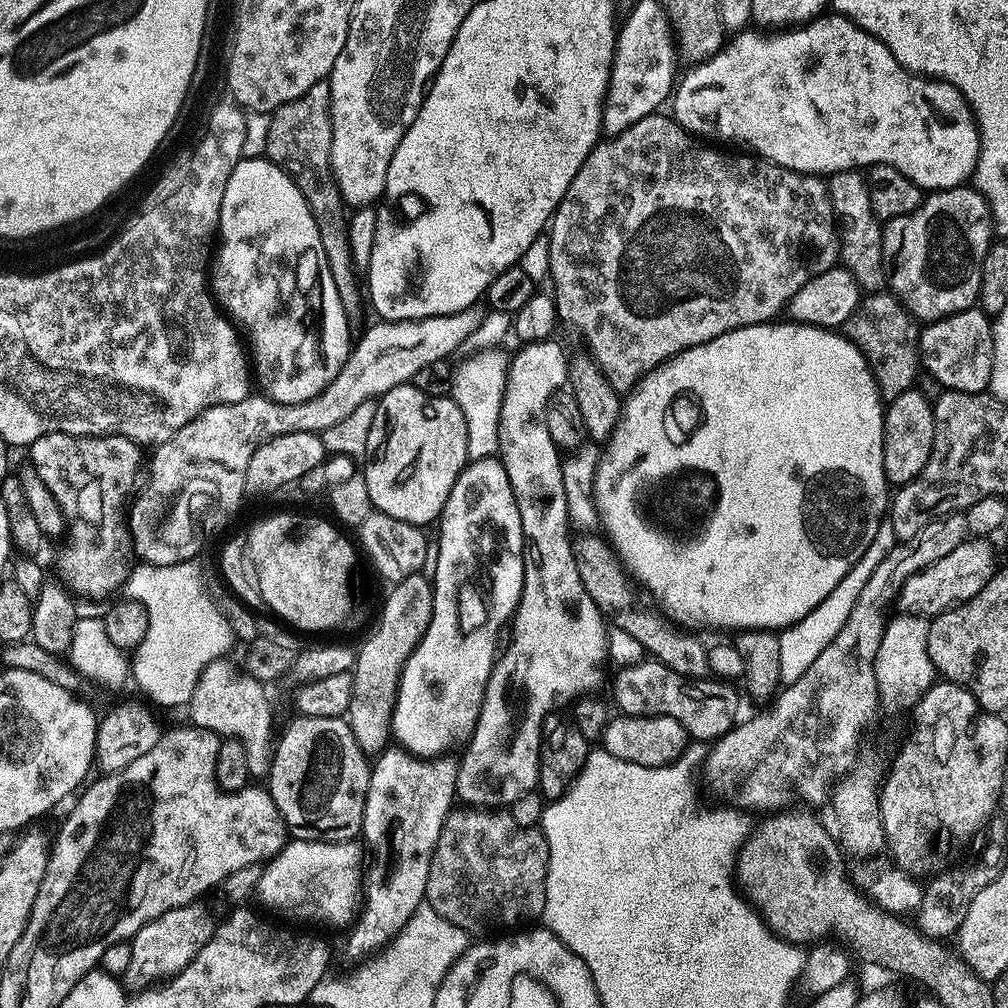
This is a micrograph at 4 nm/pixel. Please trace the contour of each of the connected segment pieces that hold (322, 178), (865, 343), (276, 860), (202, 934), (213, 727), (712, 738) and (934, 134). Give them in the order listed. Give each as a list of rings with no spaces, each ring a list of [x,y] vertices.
[[[320,80],[314,86],[310,86],[310,90],[306,90],[306,94],[302,94],[298,98],[294,98],[290,102],[286,102],[282,106],[278,106],[270,114],[270,131],[266,133],[266,156],[271,160],[273,164],[278,165],[280,169],[286,173],[286,175],[294,182],[294,186],[298,186],[298,190],[302,190],[302,198],[306,198],[306,202],[310,206],[312,211],[312,217],[314,222],[318,226],[318,234],[322,238],[322,246],[326,250],[326,262],[330,266],[330,278],[334,278],[334,286],[338,290],[338,298],[342,302],[344,307],[344,313],[348,316],[349,321],[356,322],[356,319],[360,316],[360,296],[362,300],[362,292],[356,289],[356,275],[357,271],[354,269],[354,263],[352,260],[352,250],[350,248],[350,242],[348,241],[348,228],[346,225],[346,212],[344,216],[344,210],[346,210],[346,203],[344,201],[344,195],[340,192],[340,188],[336,185],[336,179],[332,173],[332,163],[330,162],[330,146],[332,145],[332,115],[330,114],[330,86],[327,80]]]
[[[881,290],[865,295],[860,305],[850,314],[842,326],[843,335],[868,359],[868,365],[876,376],[881,397],[885,401],[898,398],[903,391],[917,383],[921,371],[920,334],[917,321],[904,308],[904,303],[892,295],[891,291]]]
[[[289,839],[279,854],[264,864],[254,896],[270,911],[288,920],[329,924],[332,928],[351,925],[362,900],[361,845],[356,840],[327,844],[321,840]]]
[[[204,902],[183,904],[174,910],[166,910],[166,914],[142,926],[142,930],[138,930],[132,937],[130,967],[122,977],[123,983],[129,989],[144,990],[155,982],[163,982],[175,976],[195,958],[202,946],[206,946],[206,942],[210,942],[216,925],[217,921],[212,920],[212,912]]]
[[[227,659],[210,662],[194,686],[193,696],[186,705],[186,711],[193,725],[208,728],[221,738],[235,738],[242,742],[244,757],[248,763],[249,777],[267,777],[272,765],[274,732],[272,736],[272,704],[264,694],[265,685],[245,671],[227,664]]]
[[[651,658],[629,663],[617,672],[612,680],[612,700],[623,715],[674,718],[696,742],[715,742],[737,723],[736,692],[728,685],[731,683],[716,678],[688,680]]]
[[[821,14],[814,20],[809,20],[806,24],[801,24],[799,26],[789,27],[787,30],[776,30],[776,32],[771,36],[771,31],[768,30],[756,30],[760,32],[748,32],[749,30],[740,30],[735,33],[736,36],[727,41],[723,48],[720,48],[710,57],[708,60],[704,60],[702,63],[689,67],[688,73],[681,75],[679,77],[678,83],[675,85],[674,91],[670,97],[670,108],[672,104],[672,112],[670,111],[671,119],[675,120],[681,128],[684,128],[689,132],[689,134],[697,137],[703,138],[708,142],[720,142],[716,140],[729,140],[732,144],[745,144],[745,149],[751,150],[755,155],[769,160],[771,164],[777,164],[783,168],[788,168],[792,172],[802,172],[805,174],[831,174],[833,172],[850,172],[853,170],[864,170],[869,166],[874,164],[885,164],[886,166],[894,166],[894,170],[902,170],[902,174],[906,174],[906,178],[910,178],[910,182],[914,182],[922,190],[939,190],[942,188],[959,188],[965,182],[971,181],[973,179],[976,163],[980,157],[980,129],[976,126],[976,118],[972,114],[972,108],[968,105],[968,100],[960,93],[959,90],[955,88],[952,84],[948,84],[945,80],[934,80],[927,76],[918,76],[914,72],[907,72],[905,68],[900,65],[898,58],[894,58],[894,54],[890,54],[890,50],[882,41],[878,38],[874,38],[866,30],[862,30],[857,26],[857,24],[848,20],[845,16],[839,14]]]

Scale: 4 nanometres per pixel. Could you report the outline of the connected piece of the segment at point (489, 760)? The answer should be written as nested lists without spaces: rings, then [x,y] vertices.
[[[549,338],[517,347],[516,356],[514,352],[508,365],[504,397],[500,403],[498,458],[510,478],[514,498],[518,502],[518,514],[522,518],[526,541],[524,581],[520,604],[510,621],[512,645],[505,652],[503,649],[496,665],[492,667],[476,728],[463,749],[464,757],[458,760],[455,797],[459,803],[489,804],[492,810],[507,809],[516,799],[537,787],[540,727],[544,719],[549,712],[557,711],[558,706],[564,706],[560,704],[567,700],[568,704],[575,701],[579,694],[596,690],[594,688],[600,684],[600,671],[608,660],[609,629],[598,606],[594,606],[590,594],[586,594],[582,578],[578,578],[578,566],[572,553],[574,540],[570,535],[566,514],[562,453],[554,438],[550,438],[550,430],[546,430],[548,404],[557,391],[565,387],[570,376],[569,361],[564,361],[564,352],[554,341]]]

